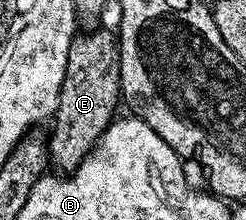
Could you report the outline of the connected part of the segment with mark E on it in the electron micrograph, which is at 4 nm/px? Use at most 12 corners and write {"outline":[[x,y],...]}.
{"outline":[[117,35],[73,38],[49,163],[75,171],[122,100]]}

